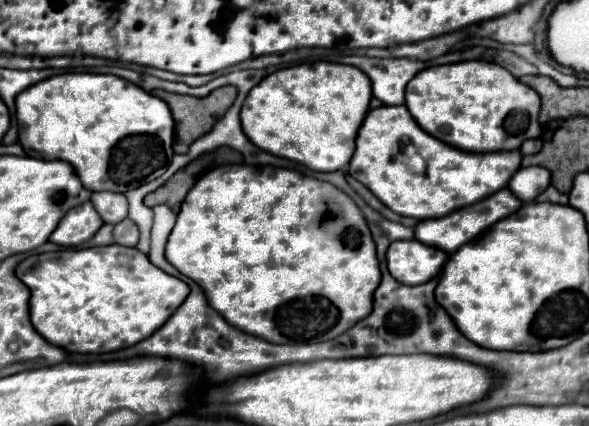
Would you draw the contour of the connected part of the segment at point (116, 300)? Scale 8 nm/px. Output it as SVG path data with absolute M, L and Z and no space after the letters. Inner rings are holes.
M120 244L34 254L16 266L16 276L30 290L28 310L32 326L38 330L38 334L66 352L80 354L116 352L152 336L178 310L180 302L184 302L190 290L180 278L156 268L140 250Z

